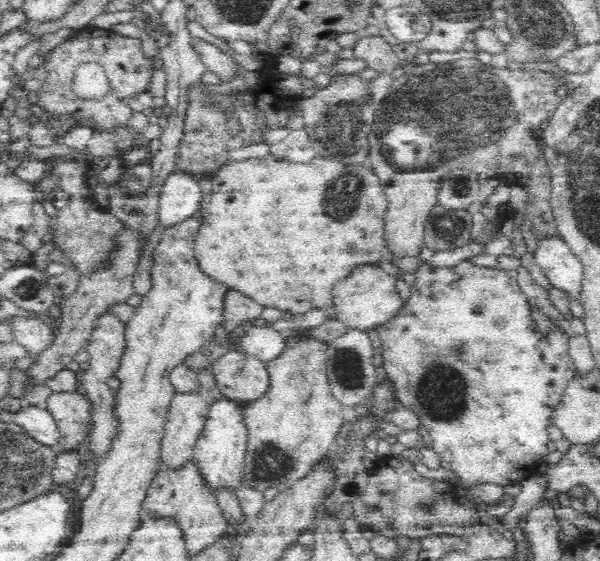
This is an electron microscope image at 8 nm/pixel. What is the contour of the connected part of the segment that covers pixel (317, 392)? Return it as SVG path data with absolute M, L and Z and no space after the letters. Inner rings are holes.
M288 337L287 347L277 359L267 363L270 375L270 390L260 400L241 403L247 428L247 450L240 468L238 487L248 487L258 493L276 488L280 484L288 487L306 478L331 451L338 429L342 425L343 405L334 399L326 374L326 344L314 340L296 340Z

